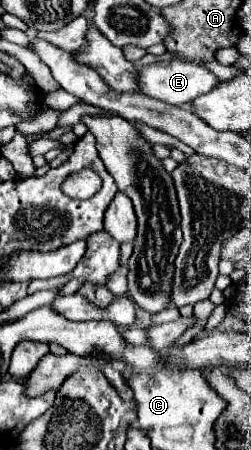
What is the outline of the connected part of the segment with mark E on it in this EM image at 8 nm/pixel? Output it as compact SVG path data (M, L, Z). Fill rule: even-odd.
M169 60L169 62L155 62L149 64L147 68L143 68L139 72L139 86L141 92L161 100L165 104L173 104L173 106L183 106L193 102L195 98L199 98L199 94L207 94L211 88L215 88L219 84L219 78L205 68L203 64L195 64L195 62L183 62L183 60Z

